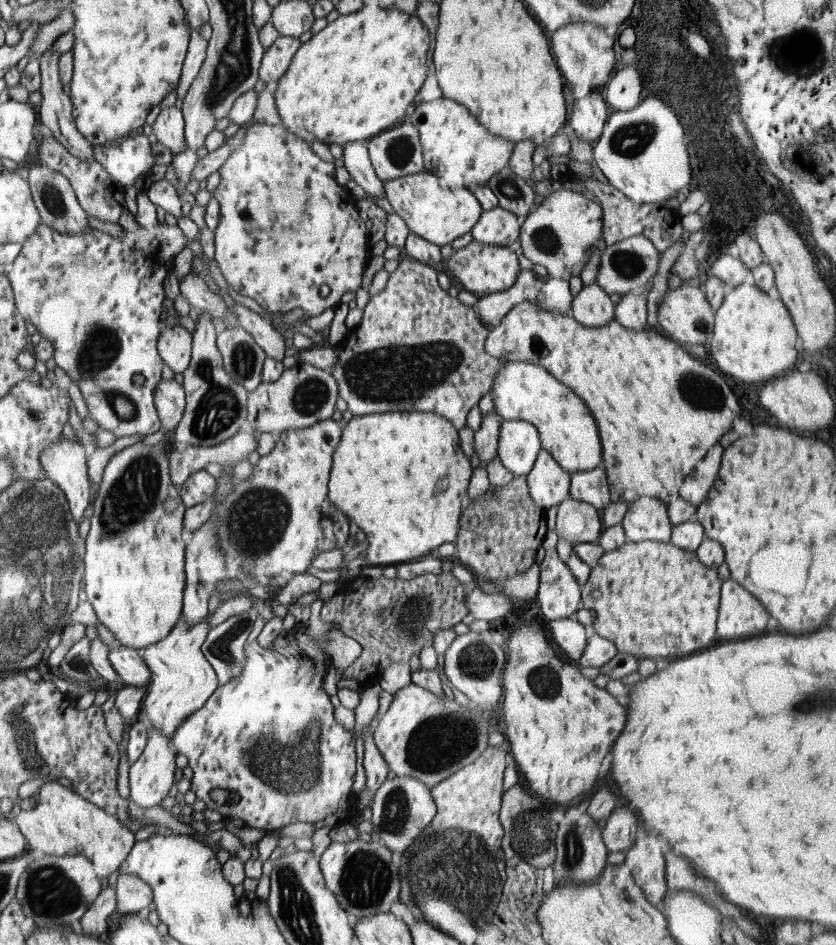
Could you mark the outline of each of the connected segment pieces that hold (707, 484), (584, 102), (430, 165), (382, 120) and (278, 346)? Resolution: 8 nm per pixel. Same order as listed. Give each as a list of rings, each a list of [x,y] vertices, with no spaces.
[[[714,442],[714,446],[710,446],[710,454],[706,454],[706,458],[699,462],[697,469],[684,479],[684,484],[680,487],[679,497],[695,507],[706,500],[706,496],[716,480],[722,452],[724,450],[722,450],[720,442]]]
[[[603,90],[590,91],[572,104],[571,126],[580,140],[596,140],[608,120],[608,105]]]
[[[439,97],[432,101],[421,101],[419,105],[416,106],[414,112],[412,112],[412,116],[410,116],[409,121],[412,124],[416,125],[418,132],[420,133],[420,146],[422,146],[422,159],[425,162],[424,170],[428,173],[433,173],[436,176],[440,176],[438,178],[438,184],[440,184],[440,188],[446,188],[446,186],[442,186],[442,173],[446,173],[448,176],[451,176],[456,181],[465,182],[465,186],[467,189],[474,190],[477,186],[481,184],[488,183],[490,178],[494,176],[497,172],[500,172],[504,167],[508,166],[510,157],[512,157],[512,153],[514,153],[515,144],[514,142],[508,142],[508,140],[504,140],[505,138],[493,135],[479,120],[476,118],[469,110],[468,107],[465,107],[462,103],[453,101],[452,99],[446,97]]]
[[[362,8],[341,15],[298,49],[286,74],[274,84],[276,106],[285,129],[298,134],[300,128],[304,128],[312,132],[314,141],[344,148],[348,142],[366,141],[390,129],[407,113],[430,72],[432,36],[416,13],[374,9],[376,12],[364,12]]]
[[[236,304],[234,311],[238,314],[239,326],[254,337],[267,356],[282,361],[285,357],[284,350],[286,350],[285,339],[282,337],[283,332],[276,329],[269,319],[246,306]]]

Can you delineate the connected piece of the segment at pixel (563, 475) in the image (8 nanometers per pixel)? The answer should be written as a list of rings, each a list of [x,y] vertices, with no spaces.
[[[544,449],[538,453],[527,486],[533,502],[544,510],[560,505],[569,497],[571,473],[565,471]]]

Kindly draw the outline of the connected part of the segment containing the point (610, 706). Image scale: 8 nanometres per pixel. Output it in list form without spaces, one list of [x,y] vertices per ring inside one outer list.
[[[536,622],[520,624],[516,630],[506,632],[501,641],[507,653],[502,673],[502,704],[505,734],[511,744],[509,756],[514,759],[520,781],[531,795],[546,798],[552,807],[561,803],[568,807],[568,803],[573,803],[576,798],[582,799],[594,788],[602,762],[629,719],[627,708],[608,689],[596,687],[592,679],[584,677],[577,664],[560,660]]]

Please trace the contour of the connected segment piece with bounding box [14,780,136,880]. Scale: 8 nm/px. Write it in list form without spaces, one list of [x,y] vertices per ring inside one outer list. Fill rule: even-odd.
[[[56,780],[44,781],[38,788],[36,800],[37,804],[32,809],[21,812],[14,817],[31,852],[57,857],[86,855],[93,860],[95,869],[98,870],[99,877],[102,880],[119,868],[136,842],[135,832],[124,826],[117,816],[108,814],[102,807],[82,798],[82,795],[76,794],[66,784],[58,783]]]

